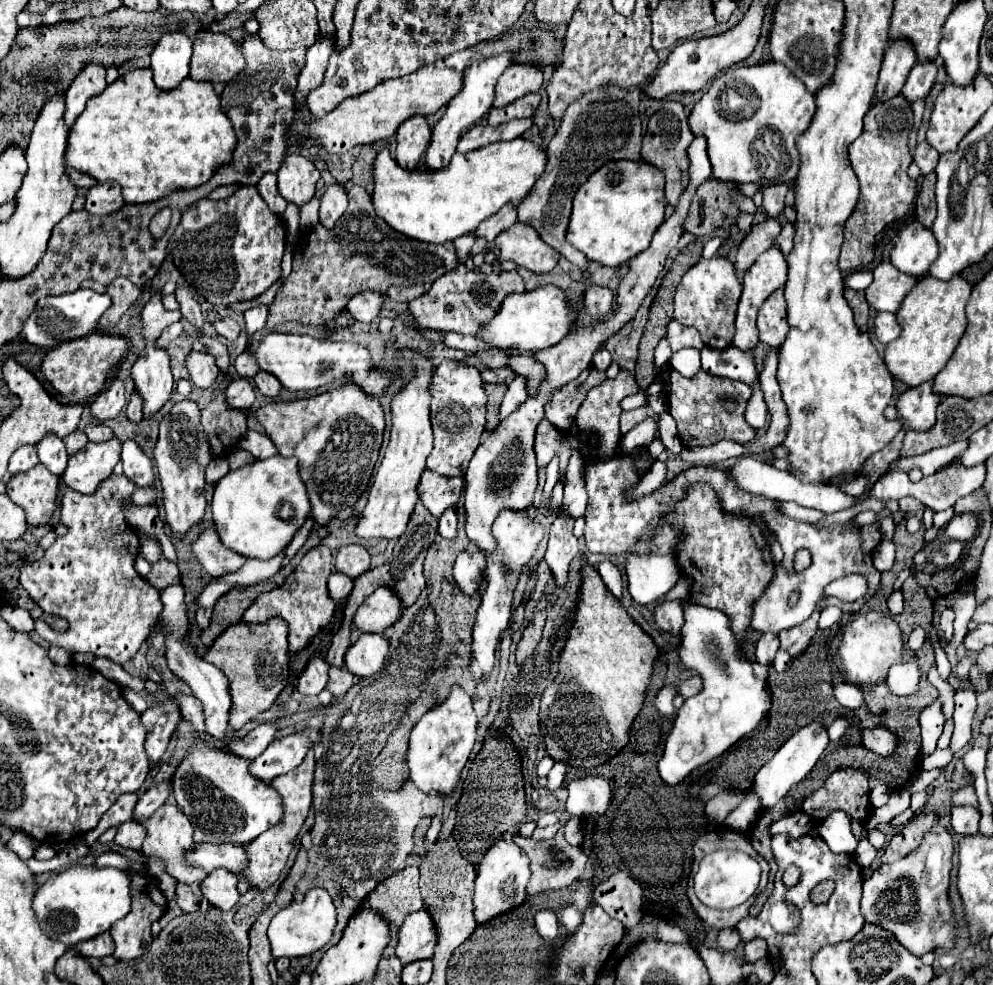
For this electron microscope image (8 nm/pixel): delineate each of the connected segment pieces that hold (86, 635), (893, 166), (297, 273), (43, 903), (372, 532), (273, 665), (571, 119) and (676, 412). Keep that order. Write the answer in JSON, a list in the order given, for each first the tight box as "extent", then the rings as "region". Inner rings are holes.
[{"extent":[20,475,162,665],"region":[[[110,475],[92,495],[82,495],[66,487],[60,501],[60,521],[68,525],[68,533],[58,537],[56,543],[46,549],[44,557],[24,567],[20,575],[22,587],[44,613],[68,621],[66,633],[56,633],[42,619],[36,621],[34,633],[50,645],[64,647],[70,653],[88,651],[122,665],[130,661],[148,639],[152,621],[156,621],[162,611],[162,601],[158,589],[144,581],[134,569],[140,539],[124,521],[122,513],[124,503],[132,505],[130,495],[134,489],[136,485],[124,475]]]},{"extent":[840,95,916,273],"region":[[[896,95],[888,101],[876,103],[864,117],[862,135],[848,147],[850,165],[860,181],[860,199],[846,221],[844,229],[844,245],[840,253],[840,269],[844,273],[866,269],[874,261],[872,245],[876,235],[890,223],[904,219],[916,203],[916,181],[908,177],[908,165],[912,163],[912,155],[908,149],[908,135],[912,131],[912,109],[910,103]]]},{"extent":[268,185,458,329],"region":[[[354,185],[348,191],[348,209],[340,217],[336,227],[326,229],[322,225],[316,225],[316,229],[302,235],[302,239],[294,247],[292,273],[288,275],[284,285],[278,289],[276,299],[270,305],[268,329],[278,323],[284,323],[284,321],[298,321],[298,323],[306,323],[306,325],[324,325],[330,319],[334,319],[338,313],[342,313],[346,309],[346,303],[350,301],[350,297],[354,297],[360,291],[372,289],[372,291],[386,293],[388,287],[392,287],[392,285],[412,287],[416,283],[424,283],[426,287],[430,287],[438,277],[456,269],[456,265],[458,265],[458,257],[456,257],[454,243],[432,245],[432,243],[408,239],[406,235],[394,231],[382,217],[376,215],[370,193],[364,187]]]},{"extent":[34,863,130,947],"region":[[[74,863],[62,873],[54,873],[34,895],[34,911],[44,933],[56,941],[62,941],[68,947],[74,947],[80,941],[92,939],[108,931],[118,919],[130,911],[130,877],[116,867],[96,867]]]},{"extent":[354,349,432,539],"region":[[[404,349],[402,357],[408,357],[416,365],[416,379],[406,385],[392,399],[392,433],[390,443],[380,463],[380,469],[374,477],[372,489],[368,491],[368,503],[360,513],[354,533],[362,539],[382,537],[382,539],[398,539],[408,525],[408,519],[418,501],[416,487],[420,483],[420,475],[426,471],[426,459],[432,453],[432,427],[430,427],[430,401],[432,395],[428,385],[432,381],[432,365],[426,357]]]},{"extent":[204,617,288,729],"region":[[[274,617],[264,625],[232,625],[218,637],[218,641],[214,641],[204,659],[224,671],[224,675],[230,679],[230,727],[242,729],[244,723],[266,711],[288,683],[288,623]]]},{"extent":[518,85,642,319],"region":[[[604,85],[604,89],[592,89],[592,93],[584,93],[580,101],[574,101],[552,137],[548,145],[548,167],[540,181],[534,185],[532,193],[522,201],[518,209],[518,221],[532,225],[542,241],[546,241],[550,247],[558,249],[570,263],[582,269],[586,291],[584,301],[586,309],[594,319],[602,319],[612,311],[614,295],[608,287],[596,285],[590,279],[588,273],[588,259],[584,253],[576,251],[566,241],[566,229],[572,213],[572,199],[580,185],[604,163],[608,161],[622,161],[622,159],[640,159],[640,147],[642,147],[642,133],[640,133],[640,117],[638,117],[638,103],[642,95],[640,89],[616,89],[616,85]]]},{"extent":[668,371,756,447],"region":[[[672,371],[668,401],[670,401],[670,415],[678,423],[678,437],[682,441],[682,445],[684,447],[710,447],[710,445],[724,441],[724,439],[736,441],[740,445],[752,441],[756,437],[756,431],[744,419],[744,409],[746,409],[750,395],[752,395],[752,389],[740,381],[732,381],[726,377],[714,377],[704,371],[686,379],[680,373]],[[720,389],[734,391],[734,397],[738,399],[738,409],[734,413],[724,411],[720,397],[718,397]]]}]

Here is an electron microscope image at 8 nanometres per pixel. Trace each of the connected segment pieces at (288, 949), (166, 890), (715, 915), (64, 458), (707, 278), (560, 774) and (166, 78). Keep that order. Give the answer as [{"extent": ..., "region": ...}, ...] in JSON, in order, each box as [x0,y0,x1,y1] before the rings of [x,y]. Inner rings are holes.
[{"extent":[268,887,336,957],"region":[[[314,887],[310,889],[302,901],[290,903],[284,911],[278,911],[268,927],[268,937],[272,943],[272,955],[278,957],[302,957],[312,955],[322,949],[330,939],[336,925],[336,907],[326,889]]]},{"extent":[157,873,177,901],"region":[[[168,873],[157,878],[158,886],[161,889],[162,893],[168,901],[172,900],[175,897],[175,888],[177,880],[170,876]]]},{"extent":[688,883,752,929],"region":[[[692,883],[688,887],[688,897],[690,897],[690,903],[692,907],[696,909],[696,913],[714,929],[726,929],[726,927],[736,927],[736,923],[740,919],[744,919],[748,915],[748,907],[752,903],[744,903],[740,907],[734,907],[734,909],[728,909],[728,911],[718,911],[718,909],[710,909],[706,907],[704,903],[698,901],[698,897],[694,895],[694,889],[692,889]]]},{"extent":[38,435,68,477],"region":[[[46,435],[38,445],[38,459],[42,465],[46,465],[46,469],[50,473],[54,473],[56,477],[62,477],[66,463],[68,463],[68,453],[64,447],[64,441],[56,435]]]},{"extent":[674,257,742,349],"region":[[[724,257],[700,259],[680,281],[674,295],[674,319],[692,325],[700,331],[706,347],[726,349],[734,339],[734,319],[736,307],[742,293],[742,283],[738,281],[734,265]]]},{"extent":[546,763,566,791],"region":[[[554,763],[554,767],[550,769],[550,773],[548,773],[548,783],[546,783],[546,789],[548,791],[556,791],[560,785],[562,785],[562,781],[564,781],[564,773],[566,773],[566,765],[564,763]]]},{"extent":[150,33,192,91],"region":[[[164,33],[150,57],[154,83],[162,91],[174,89],[188,77],[188,63],[192,57],[192,39],[184,33]]]}]

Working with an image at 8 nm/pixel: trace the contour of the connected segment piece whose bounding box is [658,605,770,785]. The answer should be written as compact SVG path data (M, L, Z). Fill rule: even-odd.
M684 605L684 619L680 659L686 669L698 669L704 689L684 701L678 709L672 733L666 739L658 773L668 785L682 783L694 769L722 755L738 739L754 731L770 709L768 685L754 677L752 665L740 655L728 617L716 609Z

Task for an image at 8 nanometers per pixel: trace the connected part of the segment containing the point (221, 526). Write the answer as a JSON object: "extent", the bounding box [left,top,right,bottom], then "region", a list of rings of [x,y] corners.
{"extent":[212,455,310,559],"region":[[[274,455],[268,459],[256,459],[252,465],[230,471],[216,483],[212,513],[216,531],[222,543],[254,559],[276,557],[280,549],[286,549],[294,533],[306,523],[310,515],[306,485],[298,473],[296,457]]]}

